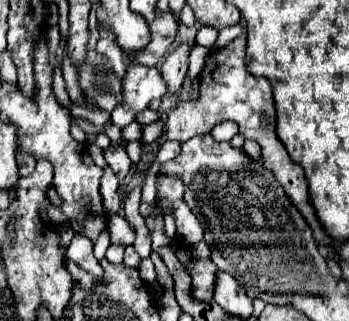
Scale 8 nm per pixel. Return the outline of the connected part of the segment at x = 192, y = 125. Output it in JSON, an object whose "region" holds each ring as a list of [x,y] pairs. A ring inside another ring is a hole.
{"region":[[[239,36],[219,50],[209,50],[209,56],[205,58],[203,70],[199,74],[201,98],[197,102],[191,102],[191,100],[179,102],[179,106],[175,106],[167,114],[167,120],[165,120],[167,140],[175,140],[175,142],[183,144],[193,136],[211,132],[219,122],[231,120],[231,122],[239,124],[239,134],[243,138],[249,138],[249,140],[255,140],[261,144],[261,148],[263,148],[261,160],[263,160],[265,168],[275,174],[279,184],[285,188],[287,196],[293,200],[293,204],[299,208],[299,212],[309,222],[315,240],[321,242],[325,238],[325,232],[317,222],[313,206],[309,204],[303,168],[297,166],[295,162],[291,162],[285,146],[281,144],[281,140],[275,134],[275,102],[273,102],[271,84],[265,78],[255,78],[247,72],[247,68],[245,68],[245,46],[247,46],[247,38]]]}

